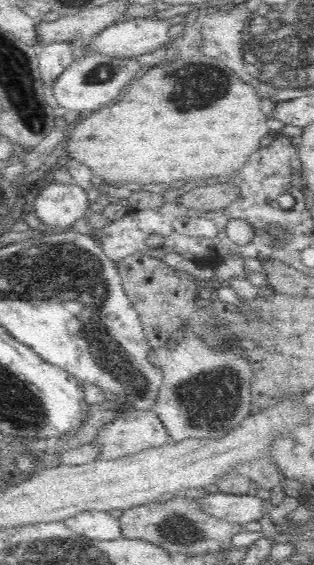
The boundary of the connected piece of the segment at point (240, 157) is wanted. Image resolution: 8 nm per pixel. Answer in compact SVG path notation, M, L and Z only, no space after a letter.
M205 55L201 57L189 56L170 64L162 59L158 66L137 77L128 89L127 93L121 95L123 101L119 105L111 105L111 109L99 109L91 117L87 117L81 125L72 125L67 129L68 146L66 154L77 162L83 162L83 165L95 169L95 173L103 173L103 177L119 177L119 181L193 181L193 179L209 181L209 179L219 179L219 177L231 177L231 175L241 173L247 167L247 163L251 161L251 157L264 149L263 139L265 137L274 135L271 127L267 125L269 117L263 109L262 97L253 86L239 79L219 58Z

